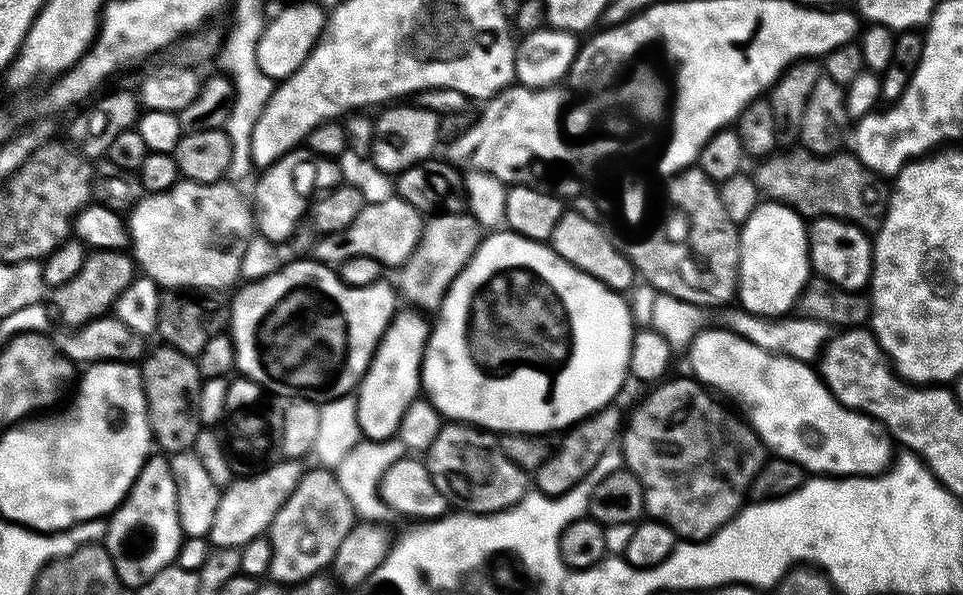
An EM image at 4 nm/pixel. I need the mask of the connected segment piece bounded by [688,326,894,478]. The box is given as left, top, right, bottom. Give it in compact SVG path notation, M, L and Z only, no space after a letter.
M719 326L705 327L691 337L690 344L692 349L688 356L692 359L691 375L709 389L733 396L744 407L743 415L747 423L756 431L769 453L800 464L805 473L819 474L824 478L877 476L892 463L894 440L888 435L887 428L862 412L841 406L820 379L817 369L813 365L811 368L808 362L770 354L754 346L754 342L746 342L738 334Z

